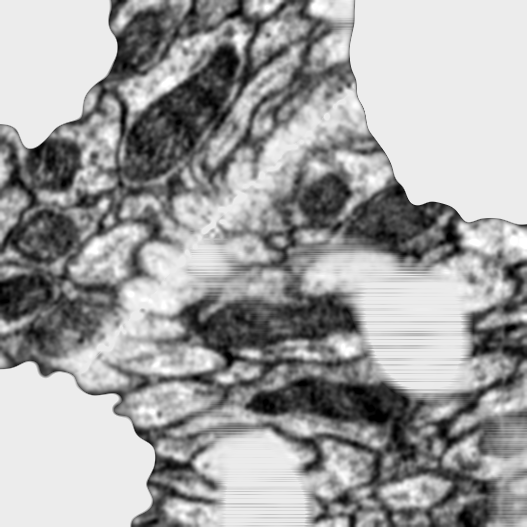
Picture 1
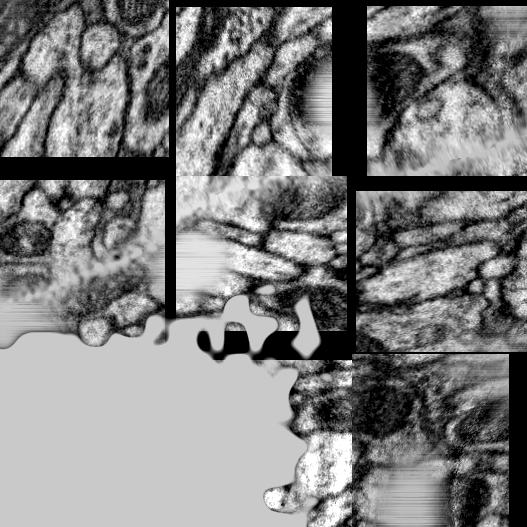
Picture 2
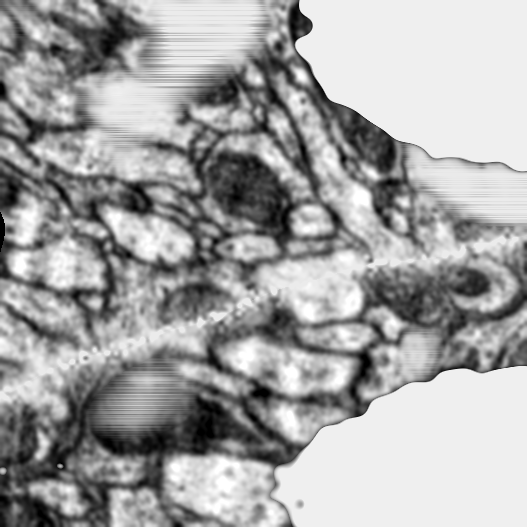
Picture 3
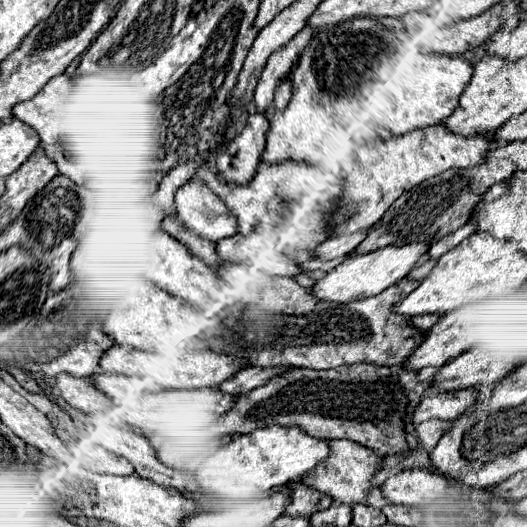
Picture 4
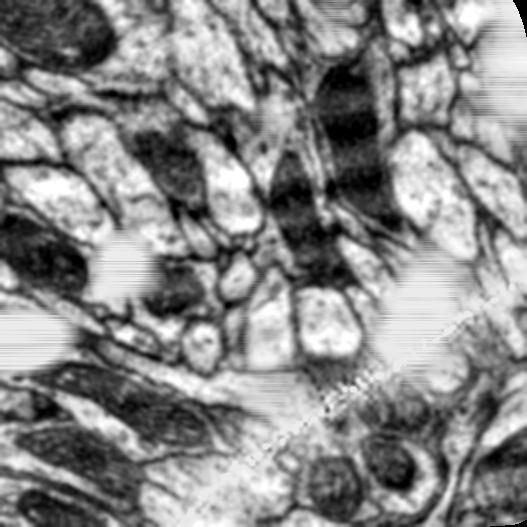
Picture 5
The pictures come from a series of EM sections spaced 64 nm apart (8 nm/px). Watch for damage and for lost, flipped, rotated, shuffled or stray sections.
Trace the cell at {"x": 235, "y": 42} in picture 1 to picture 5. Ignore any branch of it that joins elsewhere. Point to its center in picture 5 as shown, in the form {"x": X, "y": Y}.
{"x": 133, "y": 413}

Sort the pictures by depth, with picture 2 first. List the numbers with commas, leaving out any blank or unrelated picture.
2, 3, 5, 4, 1

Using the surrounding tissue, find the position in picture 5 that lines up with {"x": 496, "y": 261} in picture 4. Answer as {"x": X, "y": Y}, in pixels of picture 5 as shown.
{"x": 197, "y": 36}

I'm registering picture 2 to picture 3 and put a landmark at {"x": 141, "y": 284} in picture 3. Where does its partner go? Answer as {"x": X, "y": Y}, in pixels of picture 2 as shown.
{"x": 418, "y": 322}

